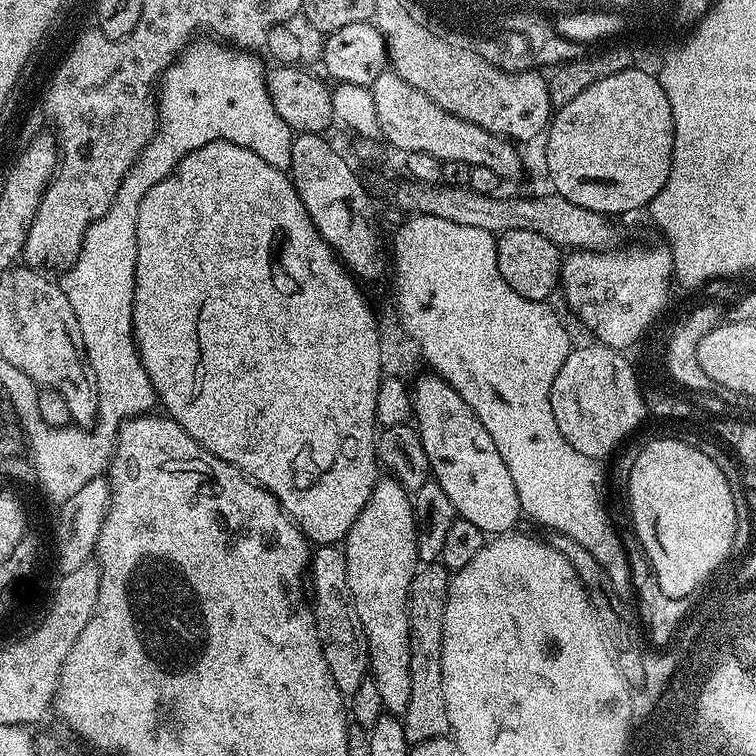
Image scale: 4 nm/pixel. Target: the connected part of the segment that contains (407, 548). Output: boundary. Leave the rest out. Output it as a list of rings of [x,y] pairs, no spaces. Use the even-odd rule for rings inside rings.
[[[391,478],[377,479],[374,490],[370,494],[370,498],[366,502],[366,506],[362,506],[362,514],[358,514],[358,518],[354,522],[354,526],[350,526],[348,535],[342,541],[344,549],[344,557],[346,558],[346,574],[350,582],[350,594],[354,602],[354,610],[358,610],[358,619],[362,622],[362,630],[368,639],[368,666],[370,669],[370,678],[374,682],[374,686],[378,686],[378,695],[382,698],[382,706],[385,713],[389,716],[403,717],[406,706],[410,706],[410,642],[408,641],[408,591],[410,590],[410,582],[414,578],[418,567],[418,557],[416,554],[416,519],[412,513],[412,496],[406,491],[401,484]]]

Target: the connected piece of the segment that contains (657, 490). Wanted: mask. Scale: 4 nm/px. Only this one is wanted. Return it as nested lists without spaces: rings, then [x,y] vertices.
[[[676,444],[669,445],[653,445],[650,452],[642,454],[640,464],[632,472],[632,494],[627,498],[627,503],[632,506],[632,524],[636,536],[640,540],[641,546],[644,547],[644,553],[648,556],[648,561],[652,565],[652,572],[661,587],[662,594],[672,599],[679,600],[684,595],[691,594],[692,591],[698,590],[702,585],[707,583],[721,571],[720,563],[734,552],[732,543],[734,542],[734,526],[736,519],[734,518],[734,502],[738,499],[737,493],[732,493],[732,484],[729,473],[720,469],[711,457],[706,460],[696,460],[696,452],[680,452],[680,448]]]

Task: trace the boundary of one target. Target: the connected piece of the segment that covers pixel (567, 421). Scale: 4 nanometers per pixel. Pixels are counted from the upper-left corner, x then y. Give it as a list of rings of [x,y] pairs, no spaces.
[[[591,343],[585,348],[573,347],[566,362],[562,362],[562,370],[558,370],[554,386],[550,386],[550,410],[554,410],[554,422],[558,422],[562,438],[578,454],[604,458],[607,452],[615,453],[620,448],[628,428],[634,428],[640,419],[641,400],[633,383],[633,361],[628,361],[623,351]]]

